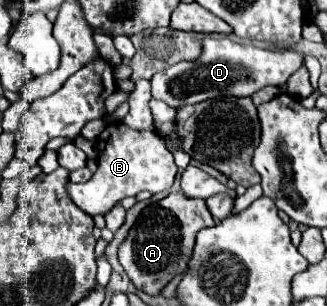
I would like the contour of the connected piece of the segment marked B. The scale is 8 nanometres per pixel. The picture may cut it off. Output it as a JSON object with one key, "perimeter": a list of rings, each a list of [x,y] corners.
{"perimeter":[[[111,123],[103,129],[107,135],[99,135],[99,169],[87,183],[67,183],[67,193],[73,203],[83,209],[87,215],[107,213],[123,197],[137,195],[139,191],[159,193],[167,191],[173,185],[177,165],[173,155],[165,147],[163,137],[155,131],[135,131],[125,123]]]}

